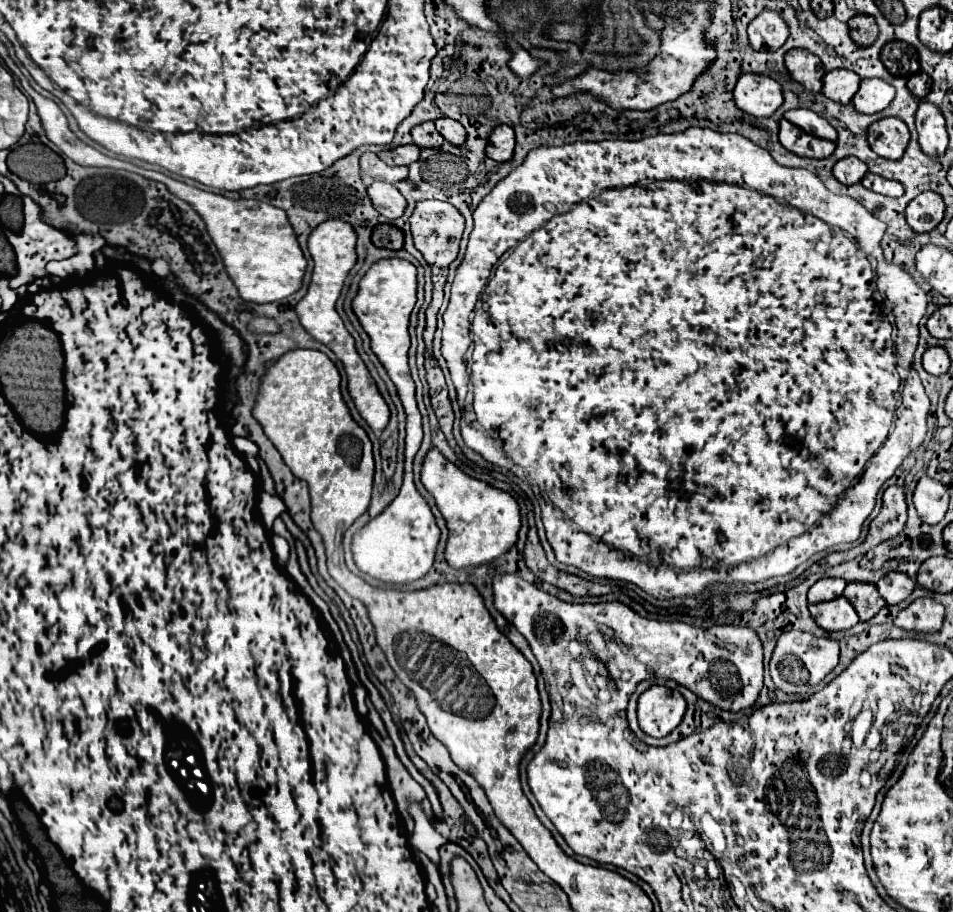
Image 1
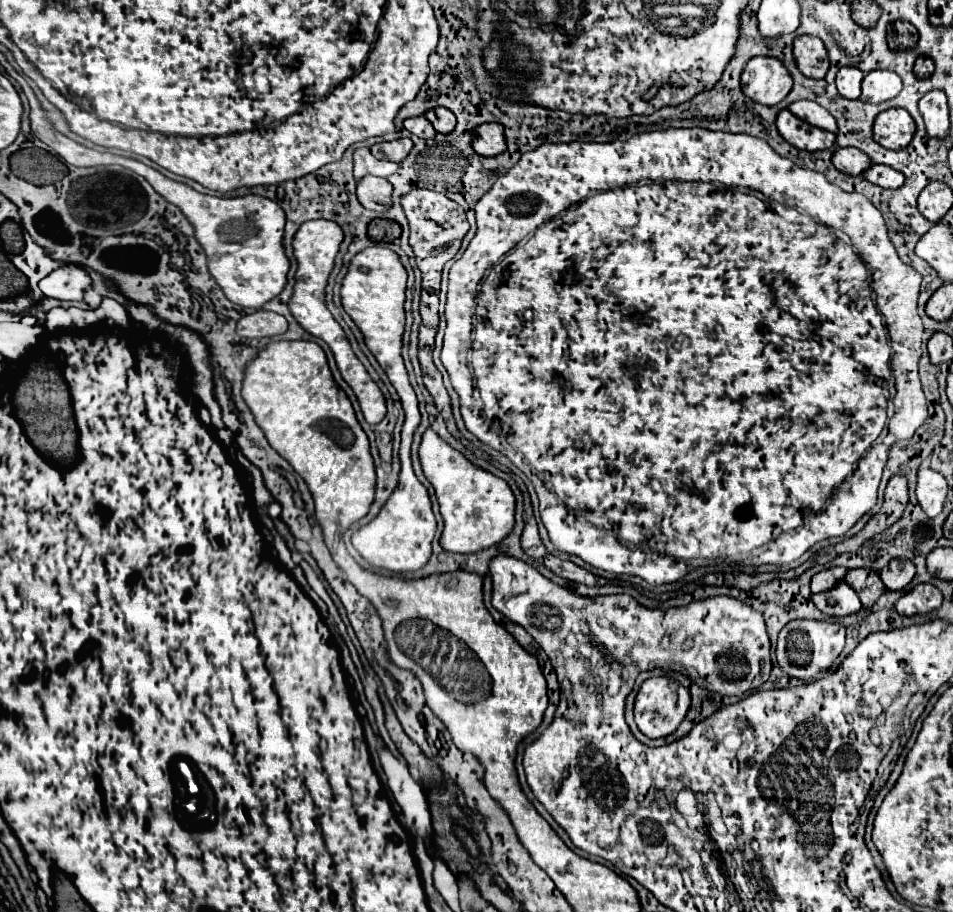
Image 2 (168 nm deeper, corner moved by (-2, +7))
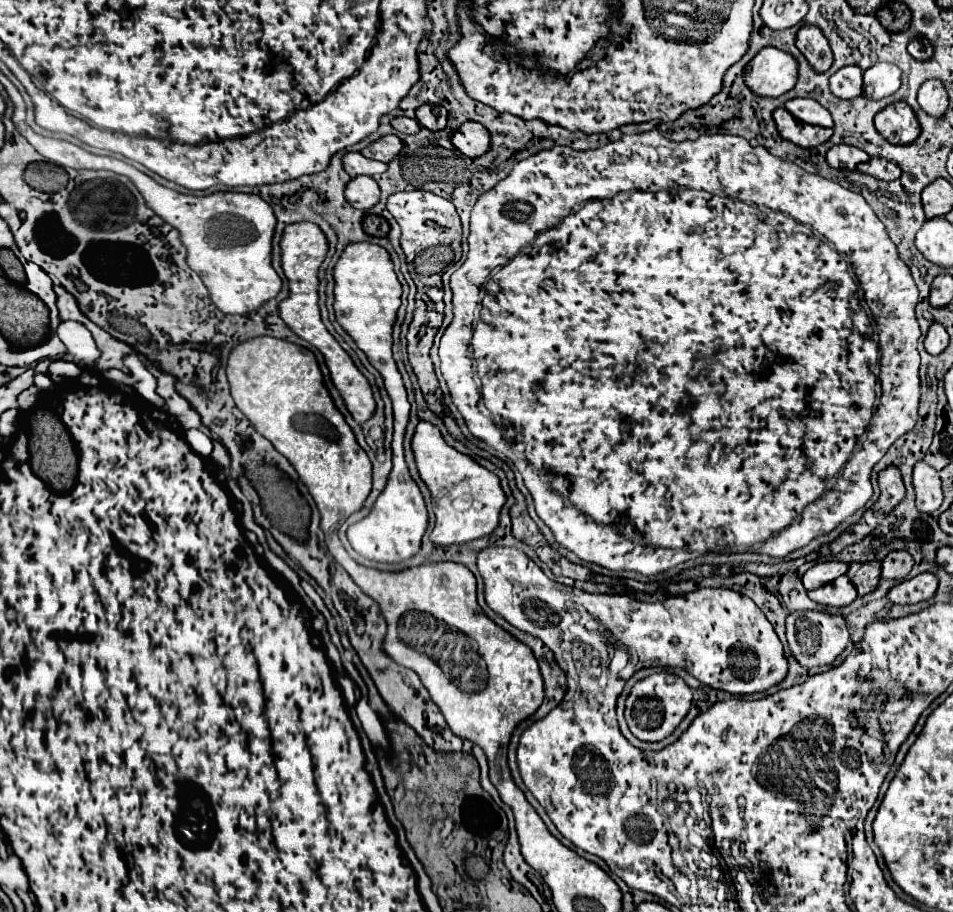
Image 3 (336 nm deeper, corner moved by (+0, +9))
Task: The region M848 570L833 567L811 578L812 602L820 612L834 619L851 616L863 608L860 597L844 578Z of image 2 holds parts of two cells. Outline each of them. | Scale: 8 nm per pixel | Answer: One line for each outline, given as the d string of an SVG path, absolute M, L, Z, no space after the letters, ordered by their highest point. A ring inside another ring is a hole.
M833 567L829 570L823 570L823 572L818 572L811 578L811 591L813 594L818 594L819 592L826 592L826 590L831 590L844 581L848 570L843 567Z
M846 581L840 582L826 592L812 593L812 602L820 612L834 619L851 616L860 612L863 608L860 597Z

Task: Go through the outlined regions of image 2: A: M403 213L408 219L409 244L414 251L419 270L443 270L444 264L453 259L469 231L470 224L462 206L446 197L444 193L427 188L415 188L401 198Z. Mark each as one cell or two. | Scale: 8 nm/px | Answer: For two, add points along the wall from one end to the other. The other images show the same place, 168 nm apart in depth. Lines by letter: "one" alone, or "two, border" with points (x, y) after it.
A: one

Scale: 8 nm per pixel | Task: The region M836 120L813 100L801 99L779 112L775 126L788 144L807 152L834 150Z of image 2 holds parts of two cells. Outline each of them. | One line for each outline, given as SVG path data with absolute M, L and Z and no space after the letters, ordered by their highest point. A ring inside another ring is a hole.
M801 99L790 104L787 110L790 110L794 116L816 128L827 130L828 132L837 132L837 124L834 116L820 104L813 100Z
M790 110L779 112L775 126L788 144L807 152L834 150L836 133L822 130L800 120Z

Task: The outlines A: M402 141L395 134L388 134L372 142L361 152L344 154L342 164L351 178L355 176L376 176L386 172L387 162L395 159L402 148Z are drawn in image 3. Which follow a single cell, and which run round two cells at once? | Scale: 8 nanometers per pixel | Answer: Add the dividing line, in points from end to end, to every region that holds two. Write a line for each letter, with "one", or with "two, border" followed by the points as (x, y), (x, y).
A: two, border (360, 153), (371, 159), (386, 163)

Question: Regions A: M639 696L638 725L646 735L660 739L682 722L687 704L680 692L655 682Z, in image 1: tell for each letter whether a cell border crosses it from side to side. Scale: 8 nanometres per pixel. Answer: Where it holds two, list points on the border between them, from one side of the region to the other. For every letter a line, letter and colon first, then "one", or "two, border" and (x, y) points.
A: one

